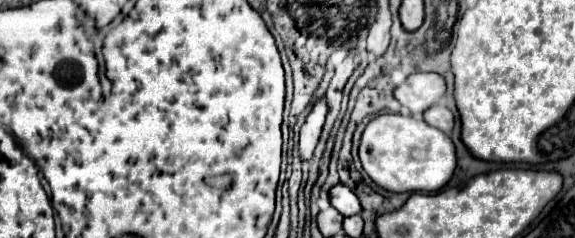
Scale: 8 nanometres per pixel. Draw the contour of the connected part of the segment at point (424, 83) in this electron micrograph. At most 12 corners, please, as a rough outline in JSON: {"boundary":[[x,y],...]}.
{"boundary":[[412,73],[394,89],[410,115],[446,93],[438,73]]}

